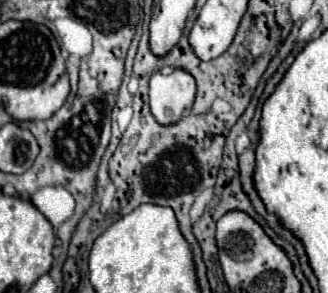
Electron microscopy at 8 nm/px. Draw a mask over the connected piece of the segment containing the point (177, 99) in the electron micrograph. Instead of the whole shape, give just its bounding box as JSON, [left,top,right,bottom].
[149,69,195,125]

